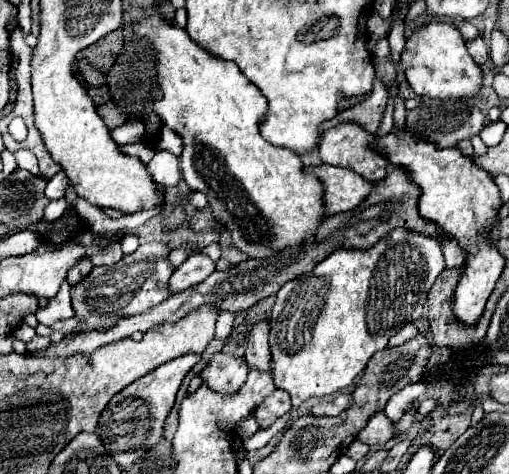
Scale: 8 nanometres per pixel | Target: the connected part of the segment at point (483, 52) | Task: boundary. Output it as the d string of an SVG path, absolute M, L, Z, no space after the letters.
M477 38L477 40L473 40L473 42L467 42L467 48L469 48L471 58L473 58L479 66L489 60L489 48L487 48L487 44L483 42L483 38Z

